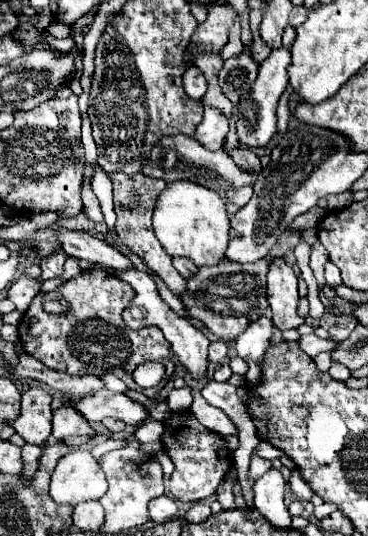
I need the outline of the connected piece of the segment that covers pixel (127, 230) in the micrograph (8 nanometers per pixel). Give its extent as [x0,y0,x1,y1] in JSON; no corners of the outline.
[110,172,186,298]

